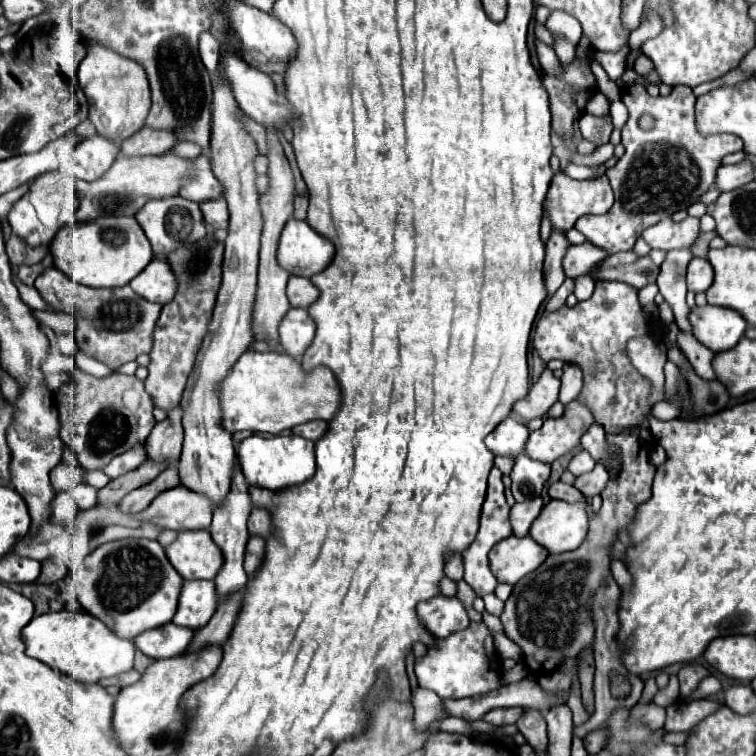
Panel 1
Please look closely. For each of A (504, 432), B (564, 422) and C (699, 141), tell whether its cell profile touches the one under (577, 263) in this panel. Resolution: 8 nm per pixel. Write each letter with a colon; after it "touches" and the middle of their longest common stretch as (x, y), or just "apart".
A: apart
B: apart
C: touches (596, 247)

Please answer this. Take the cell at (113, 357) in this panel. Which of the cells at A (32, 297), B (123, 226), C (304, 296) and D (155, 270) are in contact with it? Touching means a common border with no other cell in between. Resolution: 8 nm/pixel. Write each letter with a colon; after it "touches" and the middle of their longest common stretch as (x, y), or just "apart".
A: touches (42, 298)
B: touches (83, 284)
C: apart
D: touches (143, 297)

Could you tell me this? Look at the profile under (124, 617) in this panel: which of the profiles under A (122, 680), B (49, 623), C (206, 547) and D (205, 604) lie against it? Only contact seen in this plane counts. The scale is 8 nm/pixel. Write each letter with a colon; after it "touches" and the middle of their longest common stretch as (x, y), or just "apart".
A: apart
B: touches (107, 626)
C: touches (172, 565)
D: touches (178, 600)

